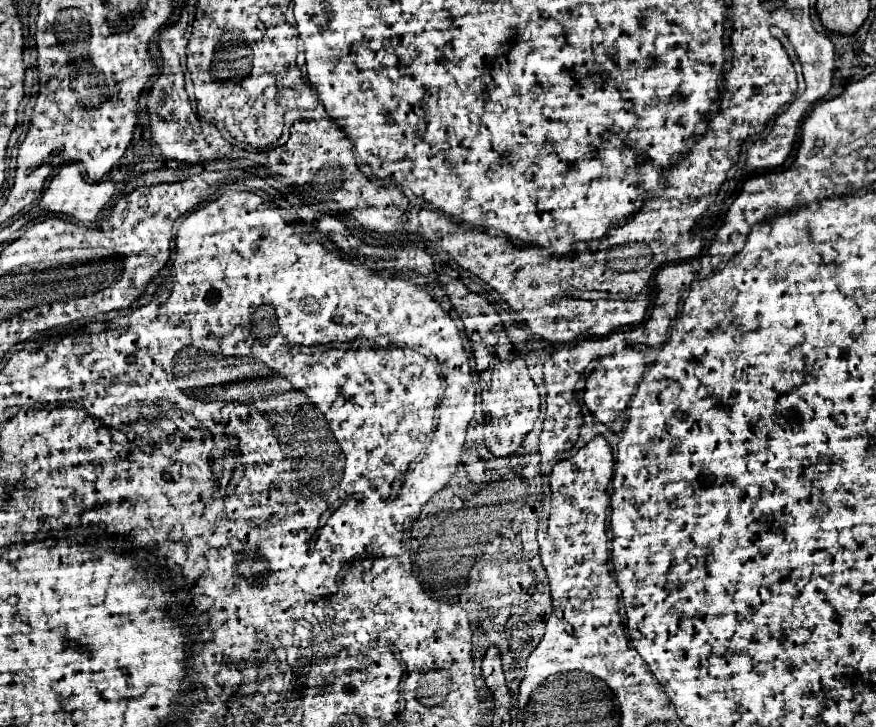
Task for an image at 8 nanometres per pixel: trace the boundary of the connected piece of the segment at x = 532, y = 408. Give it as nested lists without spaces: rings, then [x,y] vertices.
[[[510,353],[506,357],[498,355],[499,361],[491,369],[490,386],[481,393],[482,408],[487,409],[484,423],[485,445],[495,457],[507,457],[515,453],[525,435],[533,429],[541,405],[537,386],[529,375],[526,363],[519,355]]]

